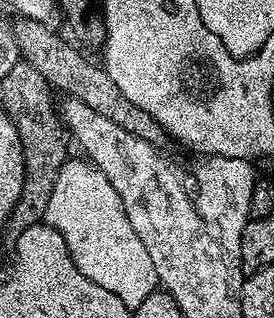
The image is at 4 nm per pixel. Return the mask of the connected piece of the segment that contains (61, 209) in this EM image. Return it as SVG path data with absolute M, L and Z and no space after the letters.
M68 159L63 162L61 171L53 183L53 191L49 195L45 221L52 229L56 229L61 235L61 239L65 241L65 247L69 249L69 255L75 264L76 274L90 281L95 281L97 287L105 287L105 291L114 293L117 286L103 277L125 276L127 260L141 250L141 239L137 239L137 231L133 231L133 227L129 227L129 215L125 215L121 195L117 195L117 191L113 191L109 179L105 179L103 172L95 168L90 161L78 160Z

